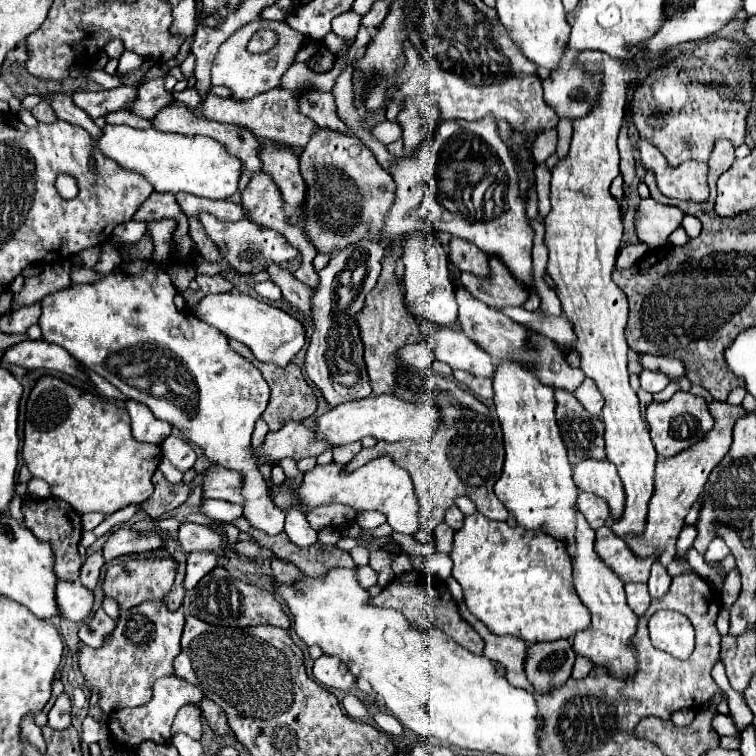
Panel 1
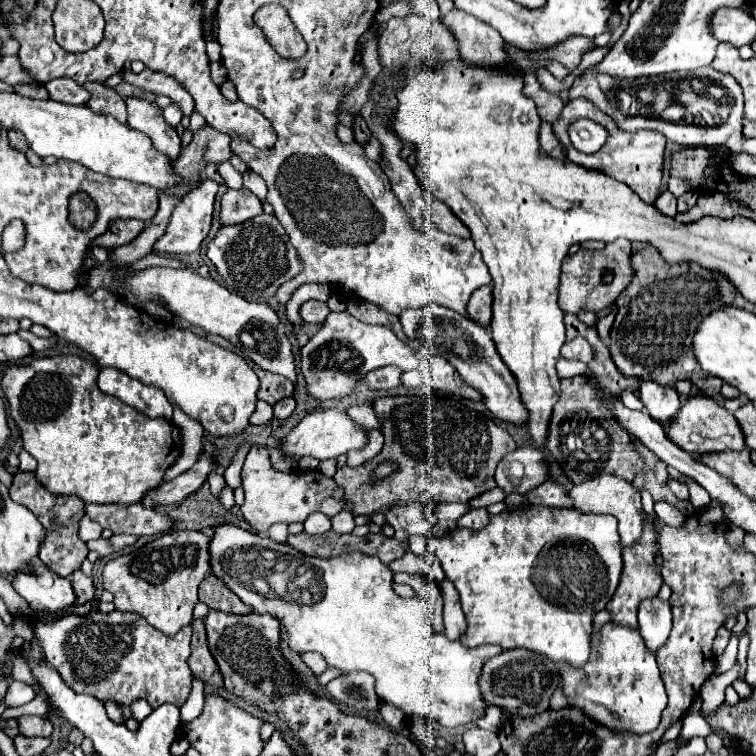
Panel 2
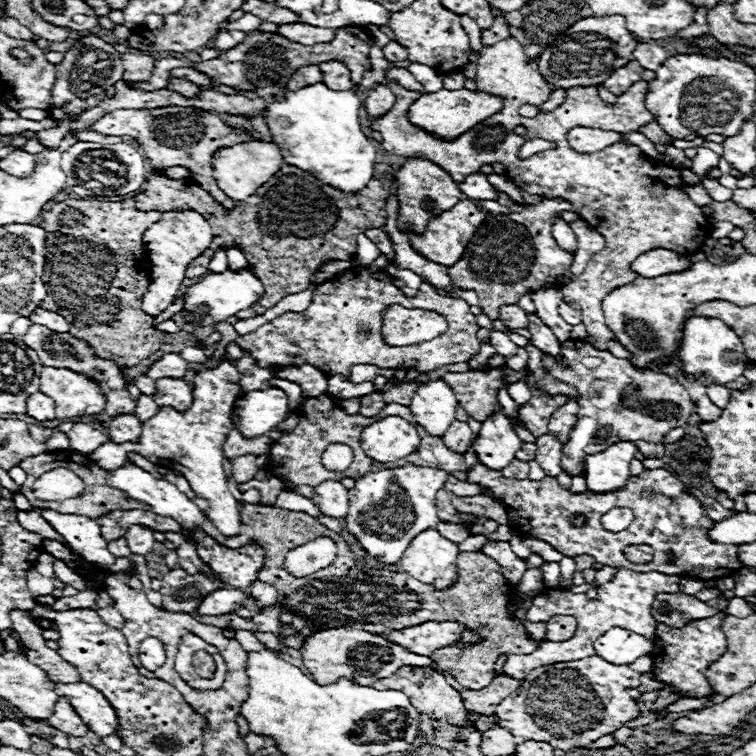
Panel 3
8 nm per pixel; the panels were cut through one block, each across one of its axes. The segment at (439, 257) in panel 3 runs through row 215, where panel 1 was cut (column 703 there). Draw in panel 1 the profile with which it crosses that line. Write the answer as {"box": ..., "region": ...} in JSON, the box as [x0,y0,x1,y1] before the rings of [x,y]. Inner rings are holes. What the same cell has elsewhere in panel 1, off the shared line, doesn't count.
{"box":[626,400,744,566],"region":[[[714,400],[710,406],[710,414],[714,416],[716,424],[714,428],[694,444],[694,448],[688,448],[686,452],[680,452],[672,458],[658,458],[656,462],[656,476],[654,476],[654,494],[648,504],[648,516],[646,516],[646,526],[642,534],[630,534],[626,536],[628,548],[638,556],[638,558],[650,558],[656,556],[656,562],[662,566],[668,566],[674,556],[676,556],[676,540],[678,534],[684,526],[684,518],[696,498],[702,494],[704,484],[714,470],[714,466],[726,456],[730,444],[732,444],[734,422],[744,416],[742,406],[732,406],[728,402],[718,402]]]}

